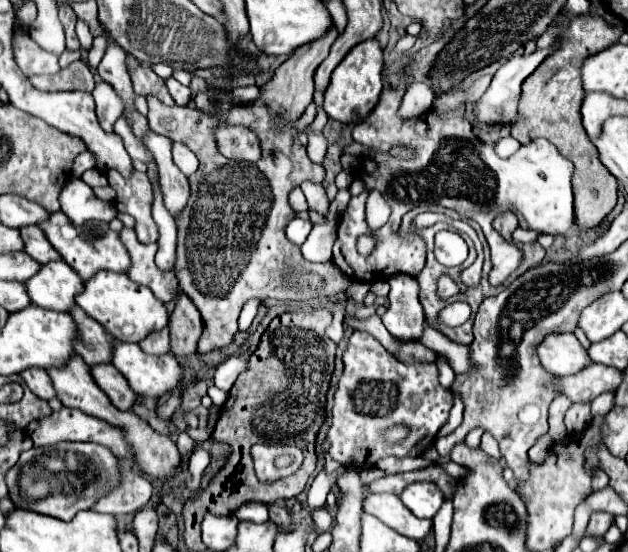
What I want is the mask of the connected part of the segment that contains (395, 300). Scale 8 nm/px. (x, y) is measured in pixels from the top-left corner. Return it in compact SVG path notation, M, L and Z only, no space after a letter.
M396 274L394 278L388 278L388 284L392 286L392 290L388 294L388 310L382 316L384 326L398 340L418 342L422 338L426 318L418 300L416 278L408 274Z

